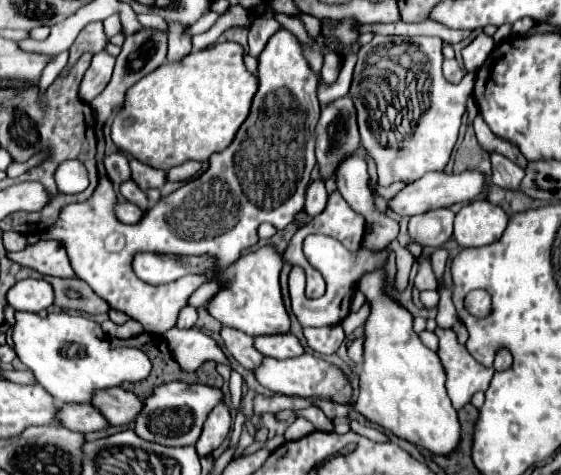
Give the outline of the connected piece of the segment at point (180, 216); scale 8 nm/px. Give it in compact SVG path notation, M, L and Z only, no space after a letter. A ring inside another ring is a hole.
M279 30L267 42L265 50L259 54L259 76L257 92L251 104L251 112L243 126L237 130L231 146L227 150L213 154L209 158L209 168L195 180L187 182L167 198L161 198L153 208L149 208L137 224L121 224L115 218L115 192L107 178L99 181L93 196L81 204L69 204L61 210L55 226L41 234L43 240L57 240L67 250L71 268L75 274L85 280L95 294L99 294L111 308L125 312L129 318L137 320L147 332L165 334L175 326L179 310L187 304L187 298L205 284L205 278L185 276L177 282L165 286L151 286L135 278L131 270L131 260L135 252L161 252L161 254L213 254L219 258L219 264L233 264L239 254L257 242L257 226L269 222L277 228L285 228L295 220L295 214L303 208L305 188L311 180L311 170L315 166L315 124L319 120L319 100L317 100L317 82L319 78L309 68L307 60L301 54L297 38ZM233 200L239 200L239 222L233 226Z

